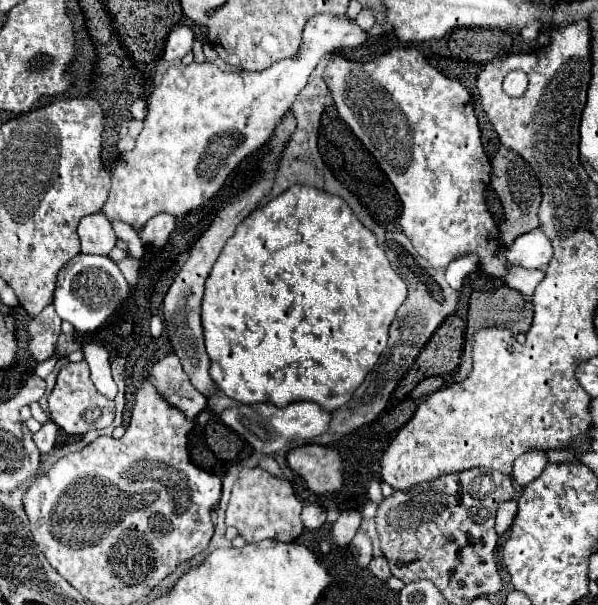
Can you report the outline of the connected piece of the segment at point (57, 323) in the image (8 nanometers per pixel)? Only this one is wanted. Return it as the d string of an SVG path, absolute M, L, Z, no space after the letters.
M47 306L39 316L31 320L29 350L37 362L43 362L53 356L53 348L59 332L61 332L61 318L57 318L53 306Z

